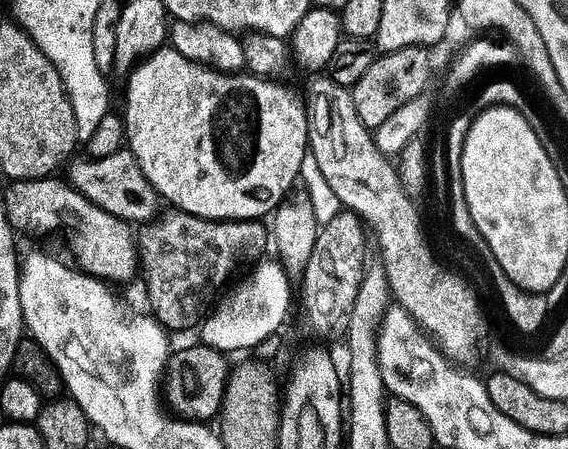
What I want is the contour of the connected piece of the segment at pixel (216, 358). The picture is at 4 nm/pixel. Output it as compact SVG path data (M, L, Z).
M201 344L190 346L179 354L177 351L170 359L168 377L164 382L164 398L169 409L179 419L188 422L206 424L211 421L209 418L217 419L225 404L226 389L232 371L231 364L226 362L227 355Z

